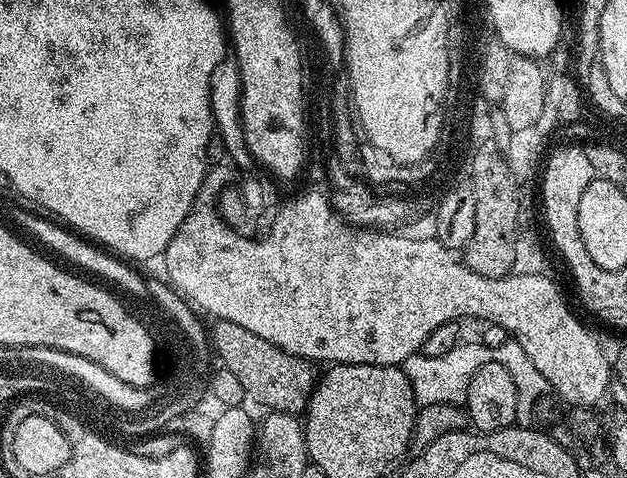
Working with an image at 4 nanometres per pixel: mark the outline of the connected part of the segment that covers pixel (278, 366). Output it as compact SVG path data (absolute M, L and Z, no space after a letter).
M216 319L209 327L210 346L214 354L219 354L222 366L237 381L241 381L248 400L256 399L261 406L271 411L283 411L287 415L298 416L306 412L307 400L311 398L317 382L317 371L314 371L312 360L302 359L281 350L277 345L249 333L233 321Z

